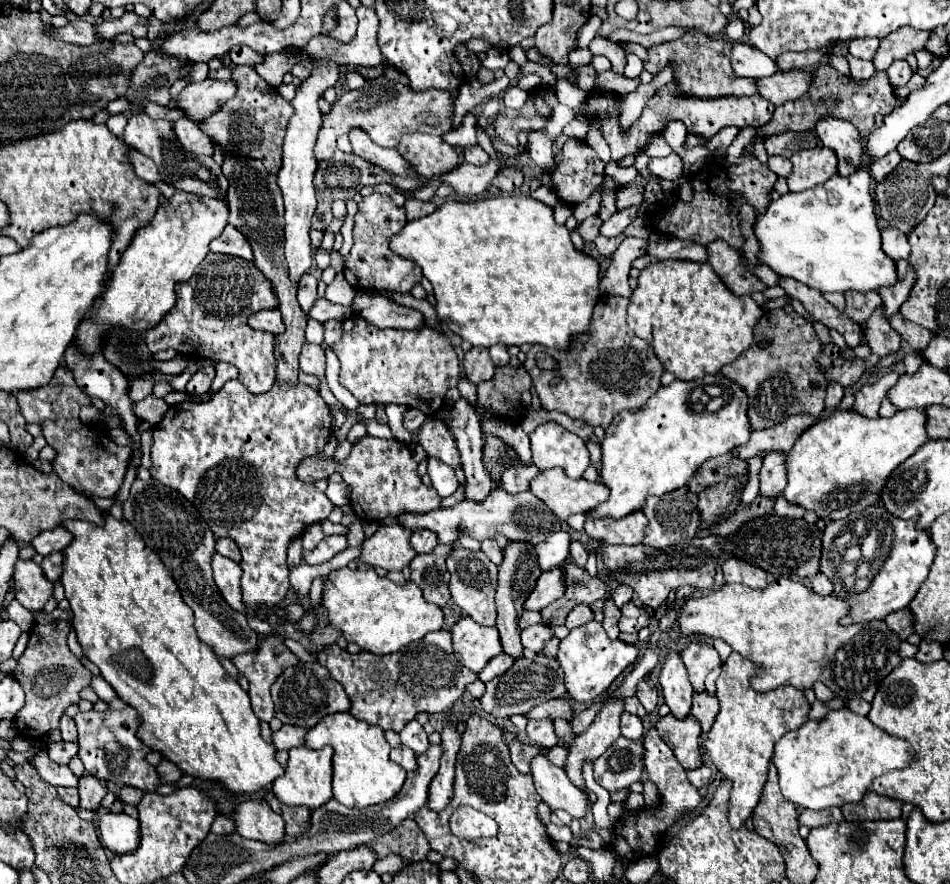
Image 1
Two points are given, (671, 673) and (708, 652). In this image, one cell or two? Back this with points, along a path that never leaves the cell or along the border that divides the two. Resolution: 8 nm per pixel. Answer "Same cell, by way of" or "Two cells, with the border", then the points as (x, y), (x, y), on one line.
Two cells, with the border (680, 654), (681, 661), (684, 663), (684, 666), (686, 667), (691, 687), (694, 689), (695, 693)

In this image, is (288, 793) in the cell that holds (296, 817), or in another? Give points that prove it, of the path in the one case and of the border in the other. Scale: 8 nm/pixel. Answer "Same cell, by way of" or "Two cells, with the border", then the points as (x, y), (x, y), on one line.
Two cells, with the border (269, 791), (274, 793), (274, 796), (284, 804), (306, 807), (313, 811)

